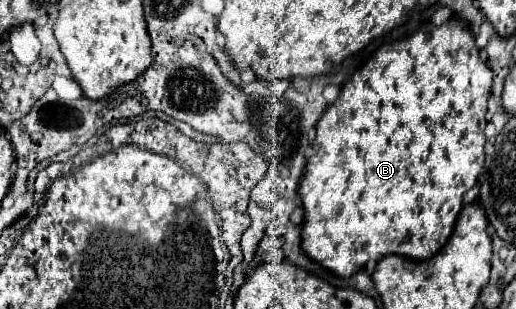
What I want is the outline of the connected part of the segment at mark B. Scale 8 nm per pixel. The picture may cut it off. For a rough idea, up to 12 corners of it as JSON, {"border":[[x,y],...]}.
{"border":[[452,17],[317,123],[301,249],[423,261],[485,161],[493,71]]}

